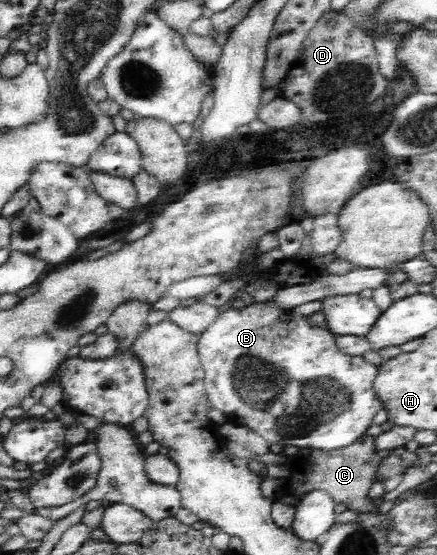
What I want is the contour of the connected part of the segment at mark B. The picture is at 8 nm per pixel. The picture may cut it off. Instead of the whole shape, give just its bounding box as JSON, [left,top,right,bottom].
[197,301,382,450]

